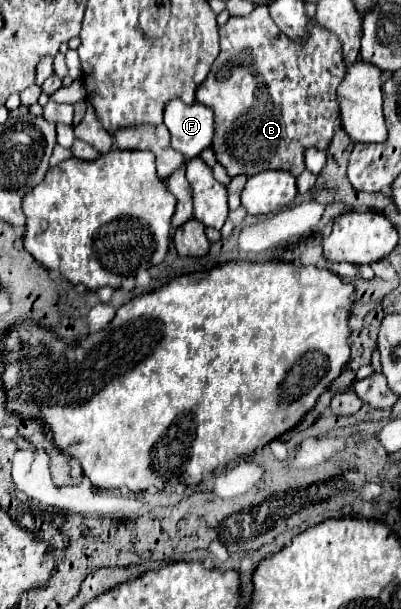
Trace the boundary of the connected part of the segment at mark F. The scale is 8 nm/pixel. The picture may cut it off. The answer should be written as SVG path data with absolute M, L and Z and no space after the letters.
M170 100L164 108L164 124L170 130L170 144L184 158L194 158L212 144L214 114L208 106Z

